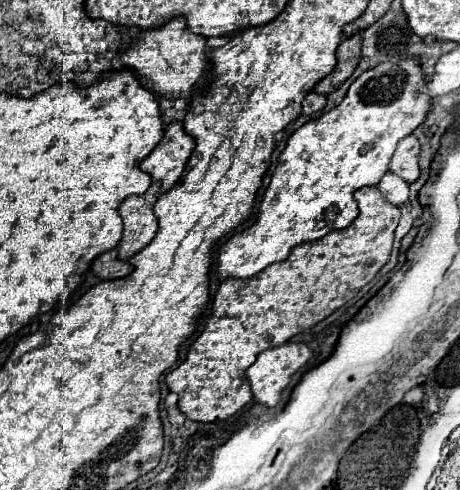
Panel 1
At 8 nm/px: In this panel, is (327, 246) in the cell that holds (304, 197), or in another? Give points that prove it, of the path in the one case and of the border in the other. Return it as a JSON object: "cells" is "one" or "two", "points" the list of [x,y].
{"cells":"two","points":[[289,257],[291,250],[295,246],[303,242],[320,240],[325,234],[333,230],[342,230],[349,226],[349,224],[352,224],[357,216]]}

